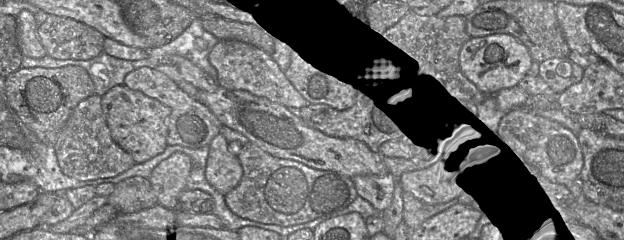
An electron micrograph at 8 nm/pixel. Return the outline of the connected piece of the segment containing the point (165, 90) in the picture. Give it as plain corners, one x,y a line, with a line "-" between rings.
141,67
128,73
124,84
131,89
144,92
170,108
168,145
179,145
192,149
209,147
212,139
221,132
223,125
217,116
201,101
182,90
163,72
150,67

